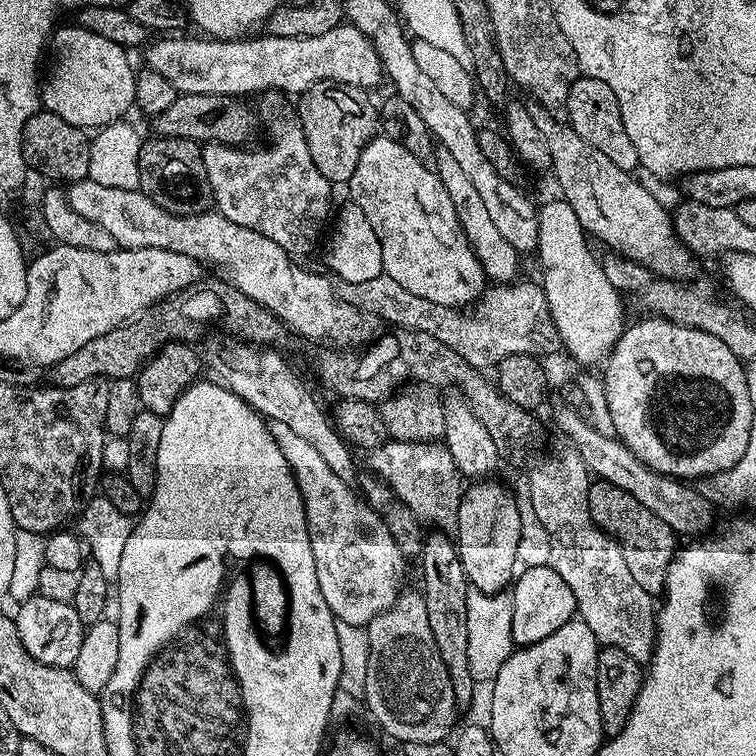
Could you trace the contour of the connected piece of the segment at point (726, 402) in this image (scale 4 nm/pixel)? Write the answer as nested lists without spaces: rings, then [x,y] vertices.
[[[640,318],[637,324],[629,323],[624,332],[618,338],[618,342],[612,347],[606,359],[603,361],[602,381],[605,388],[606,405],[609,407],[610,416],[614,422],[614,430],[620,443],[624,444],[633,455],[637,457],[648,468],[653,468],[656,472],[661,472],[663,476],[674,476],[677,480],[685,482],[695,482],[706,475],[718,474],[734,466],[746,454],[746,442],[750,442],[750,422],[754,418],[754,413],[750,410],[750,390],[746,386],[745,365],[722,342],[719,338],[714,338],[714,334],[706,334],[702,330],[687,328],[681,324],[671,324],[669,320],[659,318]]]

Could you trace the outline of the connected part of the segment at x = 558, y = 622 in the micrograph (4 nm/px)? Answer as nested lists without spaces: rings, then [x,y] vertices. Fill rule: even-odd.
[[[549,565],[524,568],[521,573],[521,576],[519,573],[515,577],[510,588],[512,643],[516,646],[542,642],[542,638],[550,638],[550,634],[554,634],[554,630],[566,626],[566,622],[573,620],[578,612],[574,590],[570,590],[570,586],[566,586],[562,574],[558,574]]]

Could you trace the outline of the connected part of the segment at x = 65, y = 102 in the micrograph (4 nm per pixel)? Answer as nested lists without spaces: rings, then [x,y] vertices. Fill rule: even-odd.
[[[69,22],[65,28],[58,28],[50,36],[50,44],[52,40],[52,69],[49,70],[44,85],[41,88],[39,85],[39,103],[40,100],[44,103],[41,104],[43,111],[58,114],[58,118],[70,122],[70,126],[78,126],[85,130],[104,127],[107,129],[117,123],[123,117],[120,115],[128,107],[131,109],[136,102],[134,86],[136,85],[137,69],[132,68],[131,62],[128,61],[129,49],[118,46],[118,42],[110,42],[109,39],[102,38],[102,34],[94,34],[94,30],[86,30],[75,22]]]

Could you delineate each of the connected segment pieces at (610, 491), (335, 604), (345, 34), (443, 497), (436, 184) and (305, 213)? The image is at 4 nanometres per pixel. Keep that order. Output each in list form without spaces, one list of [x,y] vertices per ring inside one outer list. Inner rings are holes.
[[[605,480],[589,483],[588,505],[592,521],[620,545],[622,558],[626,558],[626,567],[637,580],[638,586],[642,586],[642,590],[646,590],[649,596],[659,597],[664,592],[664,578],[672,557],[678,551],[677,533],[670,526],[666,526],[666,522],[662,522],[658,514],[646,510],[646,506],[638,502],[638,498],[633,498],[626,494],[626,490]]]
[[[273,423],[270,431],[294,474],[304,503],[310,550],[314,550],[314,570],[318,570],[322,598],[326,598],[326,606],[330,606],[337,621],[367,626],[379,612],[396,601],[404,580],[406,557],[398,542],[390,538],[390,530],[386,530],[380,517],[359,500],[357,493],[342,482],[330,466],[326,466],[322,454],[318,454],[310,442],[294,434],[290,426]]]
[[[341,22],[334,30],[326,30],[326,34],[317,36],[295,36],[282,38],[261,34],[253,40],[249,38],[201,38],[196,36],[180,36],[184,34],[164,34],[153,39],[143,49],[144,64],[152,68],[162,78],[166,78],[176,87],[177,93],[210,94],[211,96],[243,97],[246,92],[268,92],[273,88],[276,92],[296,92],[303,94],[310,86],[323,80],[342,82],[355,88],[372,90],[382,80],[380,59],[374,46],[353,24]]]
[[[388,438],[377,448],[371,449],[367,456],[368,464],[372,467],[369,469],[380,478],[381,482],[388,484],[396,498],[410,508],[414,518],[419,520],[421,525],[437,532],[455,533],[458,522],[458,506],[460,499],[464,497],[465,485],[462,483],[458,466],[454,466],[454,458],[450,456],[450,450],[444,447],[443,443]]]
[[[377,134],[362,150],[346,191],[352,195],[351,203],[362,206],[362,214],[370,218],[374,234],[382,242],[383,275],[394,278],[405,290],[418,294],[418,298],[464,310],[485,295],[484,268],[464,237],[446,186],[420,160],[423,159],[399,140]]]
[[[272,104],[268,108],[268,145],[265,148],[256,148],[257,146],[233,146],[230,144],[217,144],[208,142],[203,145],[204,165],[206,166],[206,178],[212,187],[212,198],[214,201],[215,211],[221,212],[226,218],[230,218],[230,222],[234,222],[238,226],[246,226],[250,230],[258,230],[258,234],[266,234],[266,238],[270,238],[270,242],[278,242],[278,246],[282,246],[282,250],[286,250],[288,255],[293,258],[304,258],[307,252],[312,252],[316,248],[316,239],[325,231],[326,225],[330,220],[330,208],[328,212],[328,203],[332,200],[333,185],[329,184],[326,178],[322,178],[322,174],[318,174],[318,166],[314,166],[314,158],[310,158],[310,146],[306,146],[306,138],[304,131],[300,129],[300,121],[297,113],[292,112],[284,104]]]

